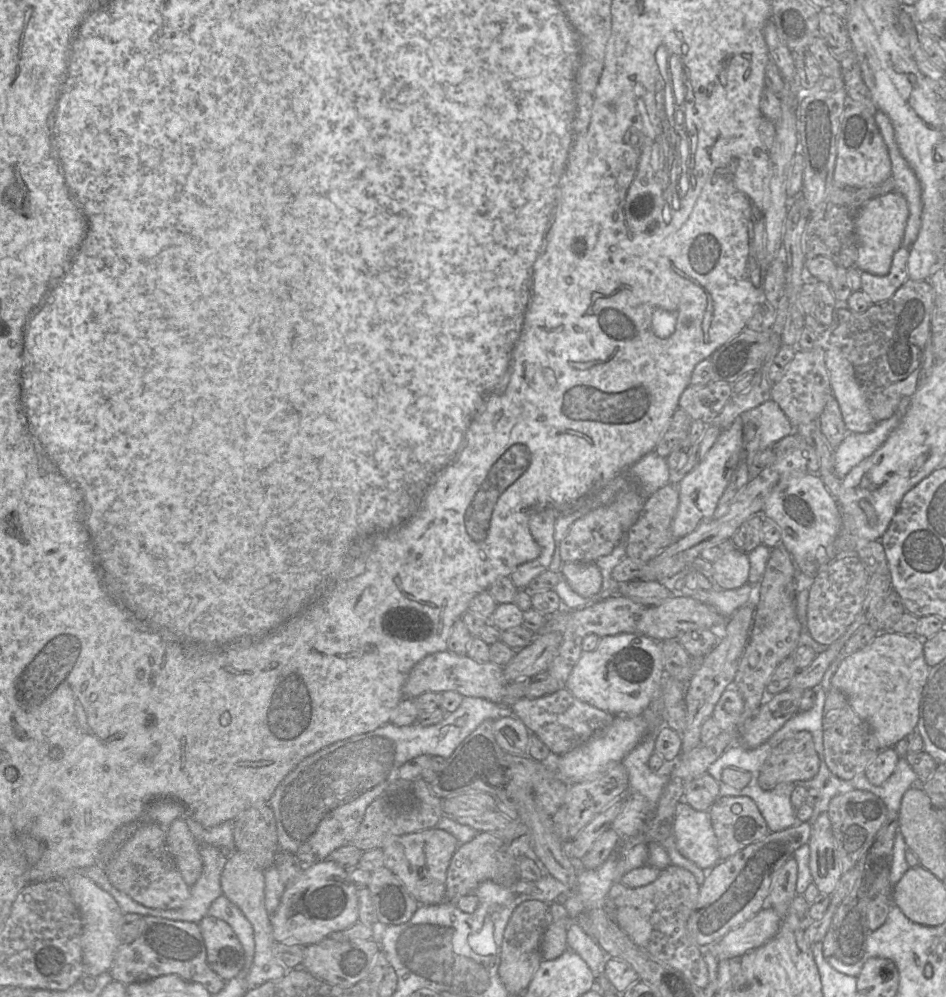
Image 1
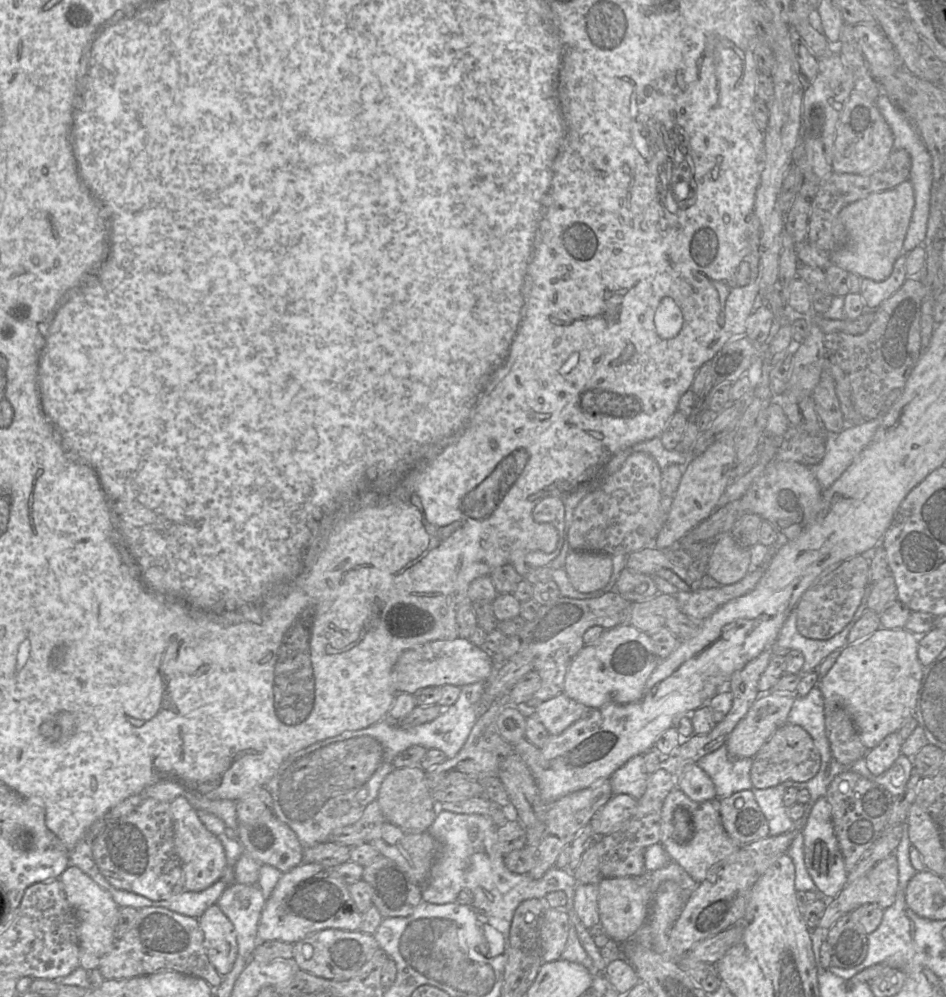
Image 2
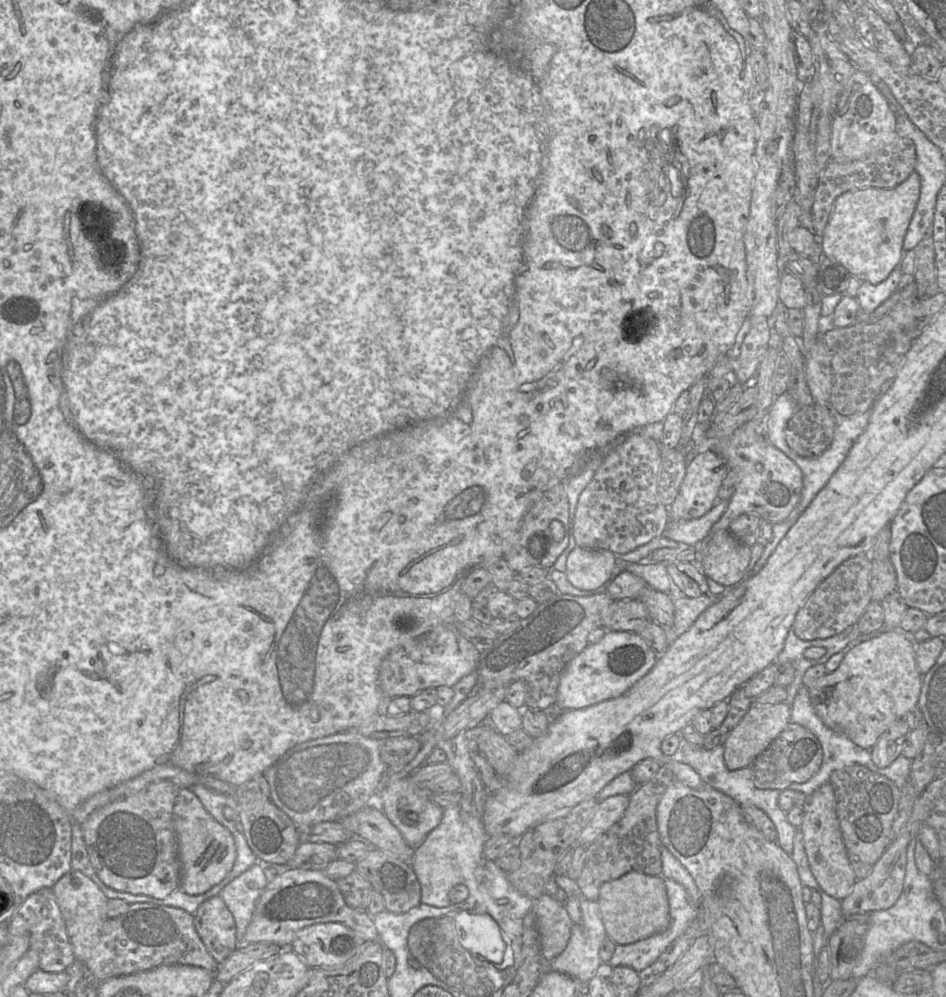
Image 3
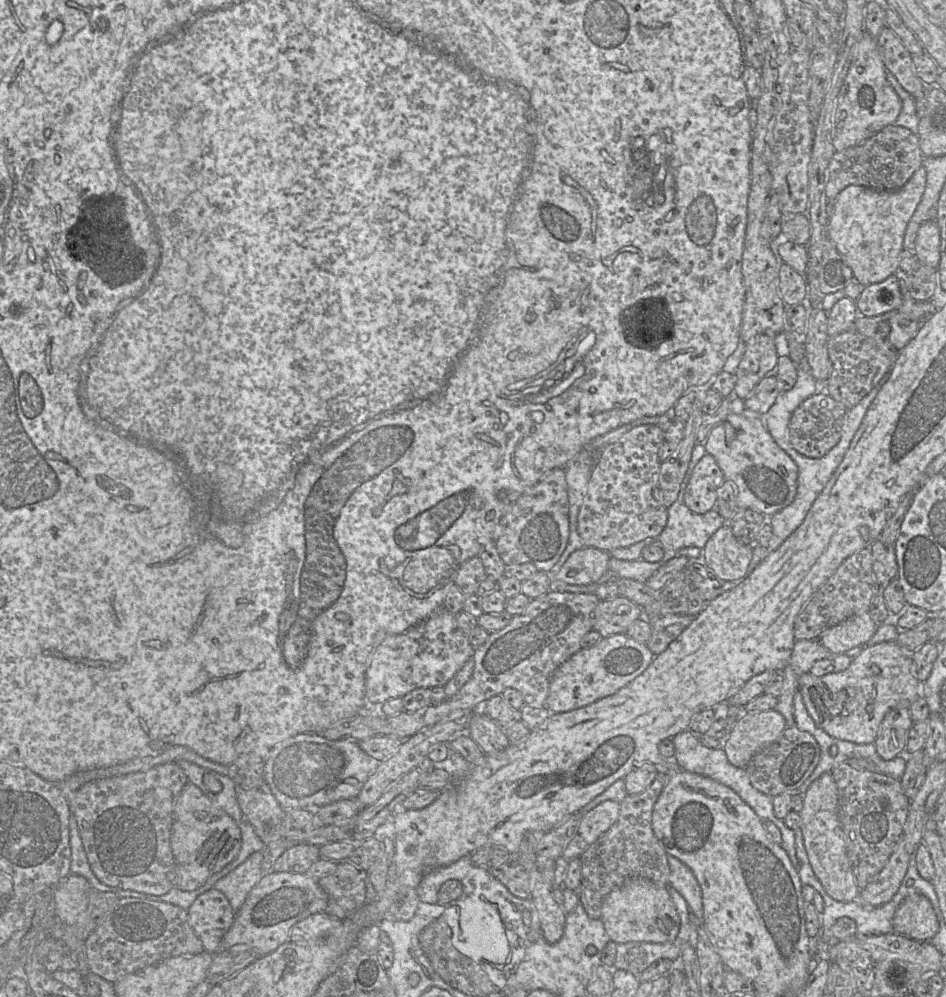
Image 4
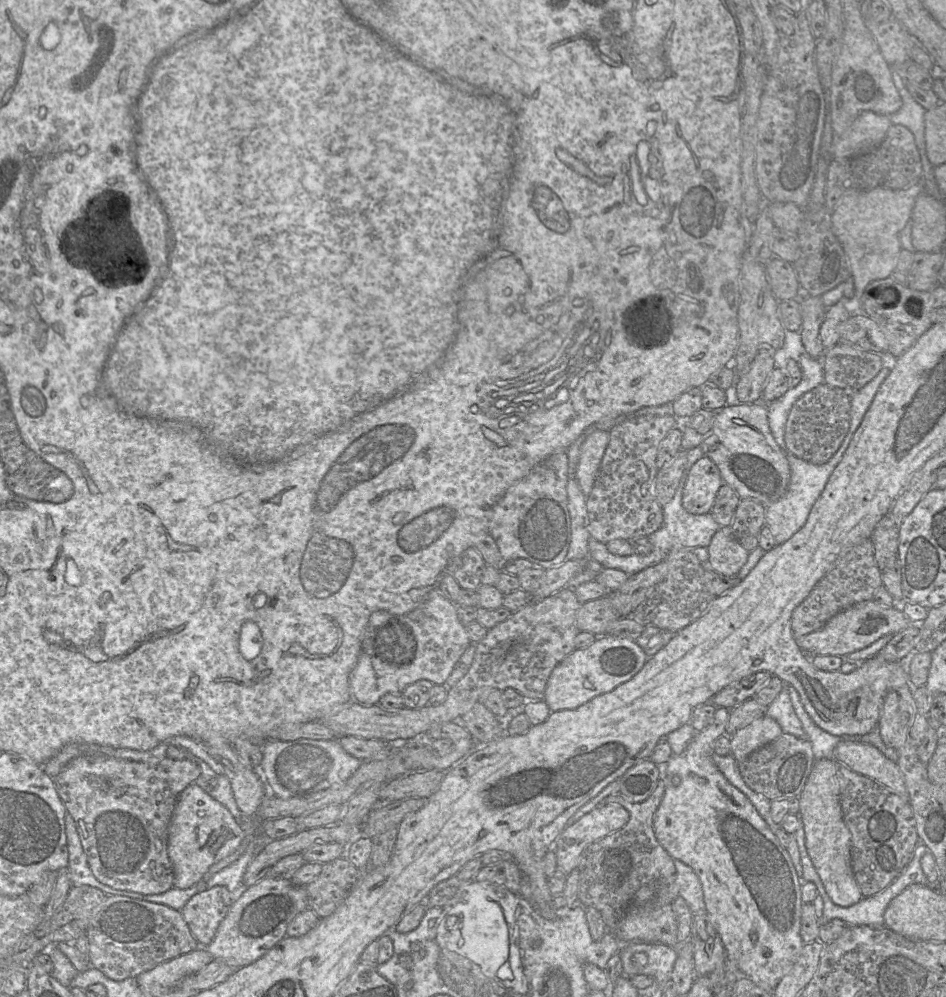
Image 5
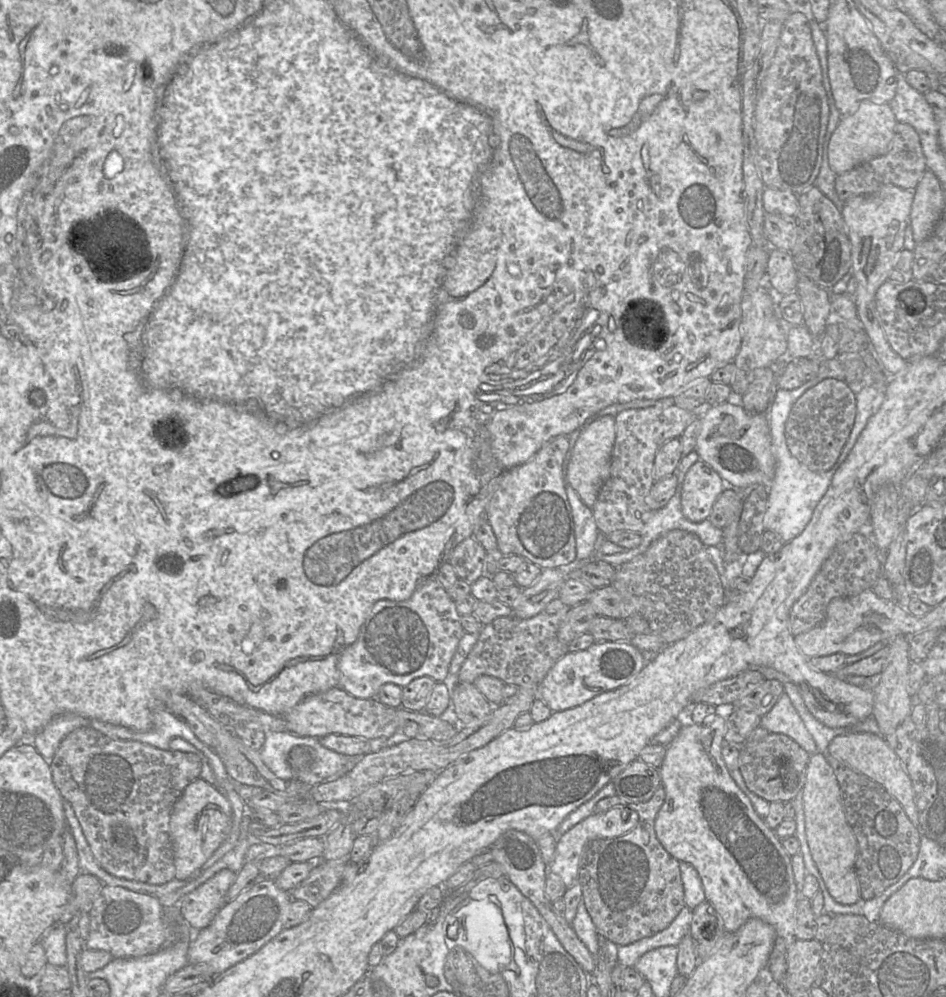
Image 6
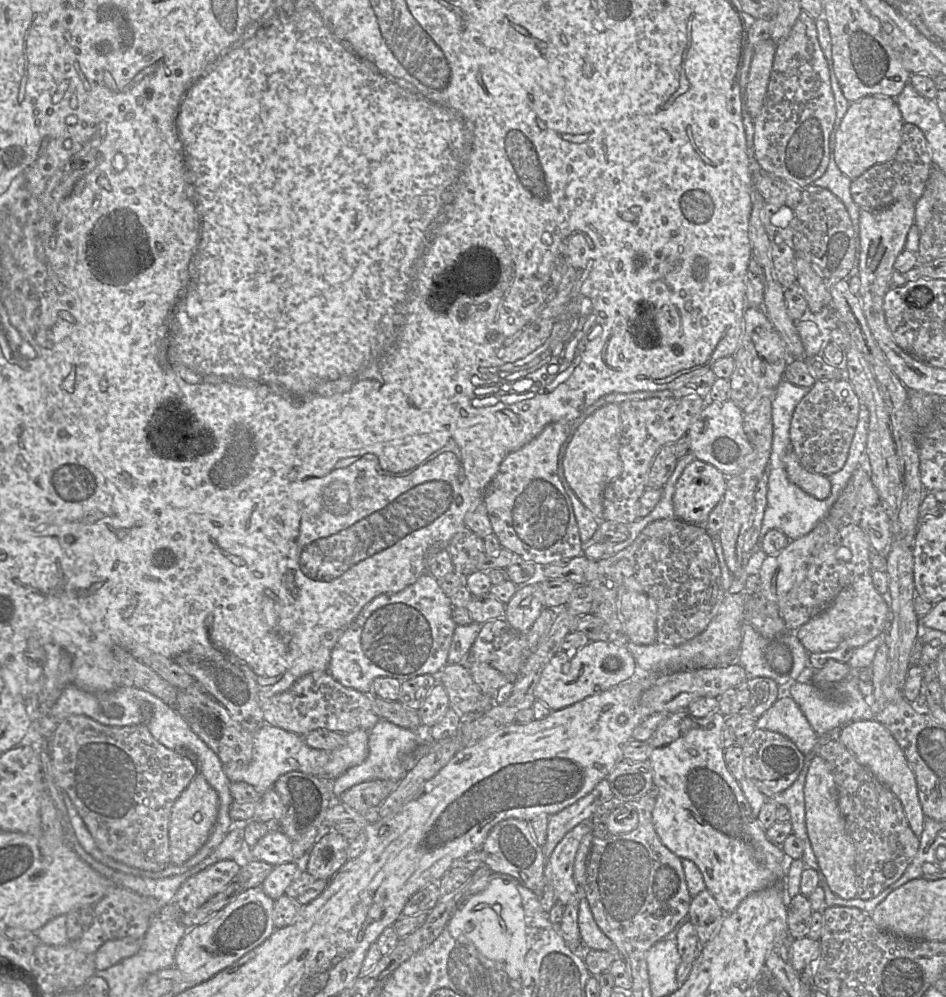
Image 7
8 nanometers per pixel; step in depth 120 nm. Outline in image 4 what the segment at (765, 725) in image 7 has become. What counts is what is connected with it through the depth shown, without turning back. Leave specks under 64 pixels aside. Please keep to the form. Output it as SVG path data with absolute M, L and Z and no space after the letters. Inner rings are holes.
M818 639L796 640L788 665L783 672L783 686L778 697L775 710L784 718L787 727L796 725L793 713L793 698L798 690L798 679L802 674L809 673L818 660L834 659L834 655L824 647Z

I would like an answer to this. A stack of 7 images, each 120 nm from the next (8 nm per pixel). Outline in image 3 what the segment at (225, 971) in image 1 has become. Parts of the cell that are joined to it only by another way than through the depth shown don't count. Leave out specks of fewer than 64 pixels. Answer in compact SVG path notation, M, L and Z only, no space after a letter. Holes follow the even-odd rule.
M219 895L205 900L193 914L194 926L210 955L222 963L237 948L233 915Z

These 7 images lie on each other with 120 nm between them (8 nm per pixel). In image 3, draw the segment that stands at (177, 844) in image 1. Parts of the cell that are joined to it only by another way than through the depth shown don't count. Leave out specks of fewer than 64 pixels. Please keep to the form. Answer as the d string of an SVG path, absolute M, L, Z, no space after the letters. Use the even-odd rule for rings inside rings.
M190 788L180 789L173 807L173 824L181 863L180 889L189 895L203 894L220 883L236 858L231 831L216 821Z

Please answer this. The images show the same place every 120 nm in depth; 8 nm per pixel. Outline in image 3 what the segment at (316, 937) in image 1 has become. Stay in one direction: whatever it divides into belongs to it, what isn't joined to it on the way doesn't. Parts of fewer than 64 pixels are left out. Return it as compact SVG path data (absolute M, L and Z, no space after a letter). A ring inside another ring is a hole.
M288 869L267 885L257 900L241 944L271 942L288 948L300 929L318 923L338 922L351 928L365 942L378 940L373 917L367 911L347 906L336 883L320 870Z

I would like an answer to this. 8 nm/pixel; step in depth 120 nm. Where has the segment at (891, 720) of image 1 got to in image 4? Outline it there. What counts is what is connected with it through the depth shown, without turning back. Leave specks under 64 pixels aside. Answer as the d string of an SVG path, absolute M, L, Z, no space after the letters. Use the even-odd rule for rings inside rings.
M888 641L874 644L872 646L865 647L856 657L851 661L849 667L841 672L831 672L822 677L812 675L810 672L802 674L798 679L798 690L800 691L804 705L808 714L811 716L816 726L824 730L828 735L833 738L850 741L857 744L874 743L878 735L880 725L885 715L893 708L908 707L911 703L921 695L921 684L916 678L915 664L909 652L904 651L896 641Z

